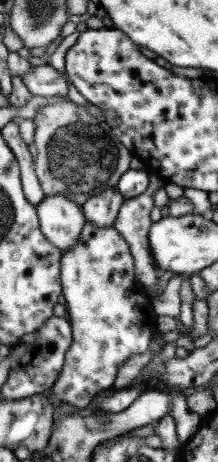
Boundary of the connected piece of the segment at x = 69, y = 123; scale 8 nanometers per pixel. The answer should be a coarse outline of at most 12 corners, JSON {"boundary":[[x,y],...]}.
{"boundary":[[66,94],[32,120],[45,198],[82,205],[132,156]]}

